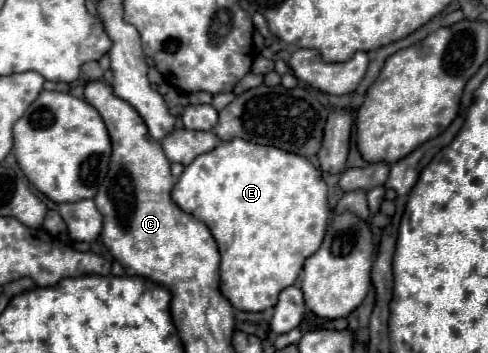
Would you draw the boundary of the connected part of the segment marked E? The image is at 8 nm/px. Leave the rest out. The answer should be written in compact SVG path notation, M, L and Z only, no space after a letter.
M232 138L228 142L222 142L218 144L212 152L206 152L206 154L200 154L192 164L188 164L182 172L182 176L178 178L178 182L174 184L172 188L172 200L186 212L190 212L192 216L196 216L198 220L202 220L212 236L216 238L218 246L220 246L220 256L222 256L222 264L220 264L220 278L222 278L222 292L224 296L230 300L230 304L238 310L246 310L246 312L264 312L272 306L276 306L278 302L278 294L286 288L286 286L292 286L304 266L304 260L316 252L316 248L320 248L322 244L322 238L324 238L324 232L326 232L326 226L328 226L328 186L322 178L322 172L318 168L314 168L314 164L310 164L308 158L300 156L300 154L292 154L292 152L284 152L280 148L274 148L274 146L260 146L260 144L252 144L252 142L246 142L242 138Z

